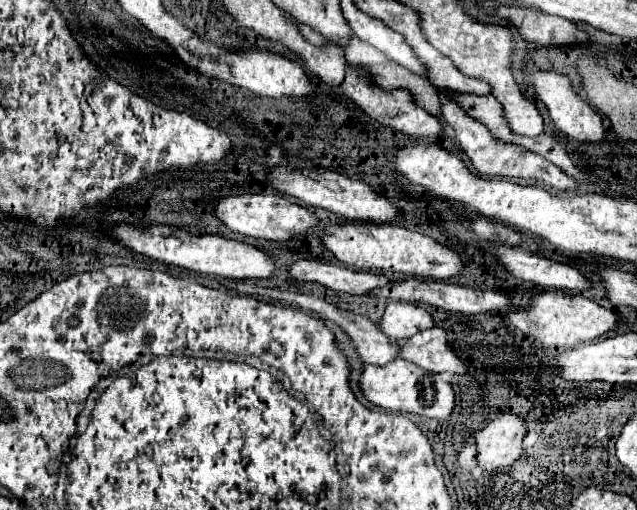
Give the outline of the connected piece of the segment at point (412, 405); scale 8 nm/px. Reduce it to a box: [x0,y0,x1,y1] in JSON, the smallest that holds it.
[360,359,454,421]

